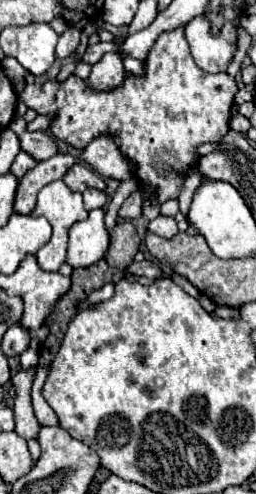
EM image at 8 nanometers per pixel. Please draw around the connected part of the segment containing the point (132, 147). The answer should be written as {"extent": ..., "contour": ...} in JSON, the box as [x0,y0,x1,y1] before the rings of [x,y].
{"extent":[19,27,237,203],"contour":[[[177,27],[173,31],[165,31],[157,37],[153,43],[145,65],[143,75],[125,75],[119,87],[111,91],[93,91],[87,81],[79,79],[77,75],[69,75],[65,81],[47,81],[43,85],[27,85],[25,91],[19,95],[29,109],[35,109],[39,115],[51,117],[49,131],[59,141],[69,143],[75,149],[85,149],[93,139],[101,135],[111,135],[123,153],[123,157],[133,165],[135,177],[139,185],[155,193],[159,203],[165,203],[167,199],[177,199],[187,171],[197,167],[199,153],[195,151],[203,143],[217,143],[225,137],[229,131],[229,119],[231,119],[231,105],[233,97],[237,93],[237,81],[229,73],[205,73],[197,67],[197,63],[191,57],[189,43],[185,37],[185,27]]]}

